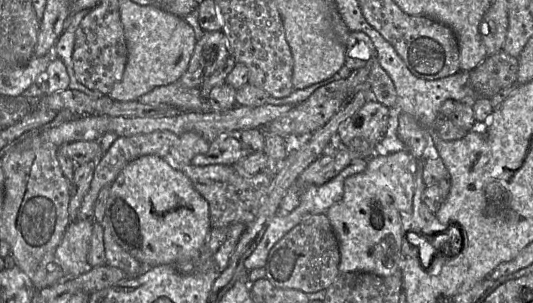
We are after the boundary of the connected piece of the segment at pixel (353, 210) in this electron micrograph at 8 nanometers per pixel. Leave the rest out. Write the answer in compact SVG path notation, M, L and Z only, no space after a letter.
M407 150L395 153L375 153L368 160L364 171L351 175L344 181L344 194L326 212L336 234L340 252L339 272L362 272L387 277L399 273L401 268L402 224L413 209L414 177L416 159Z

